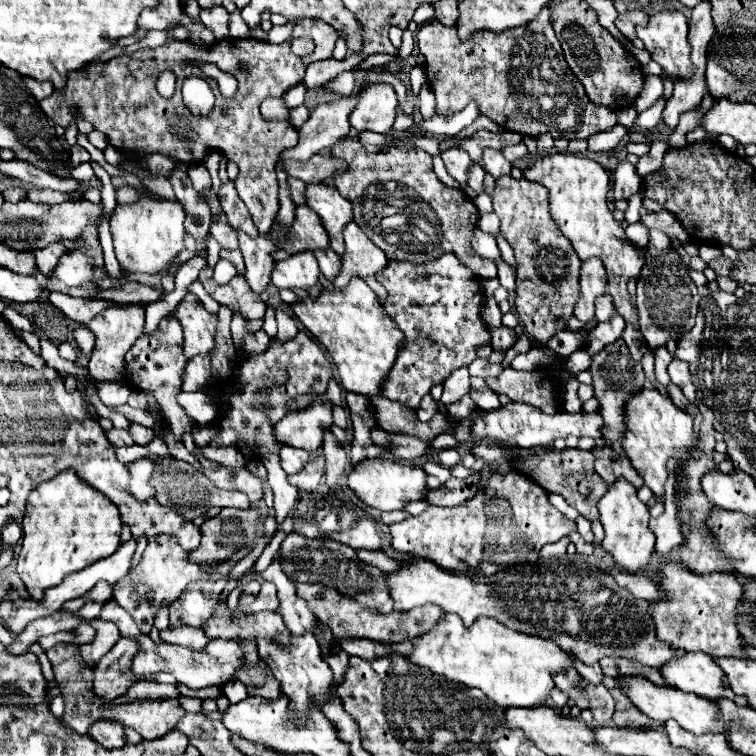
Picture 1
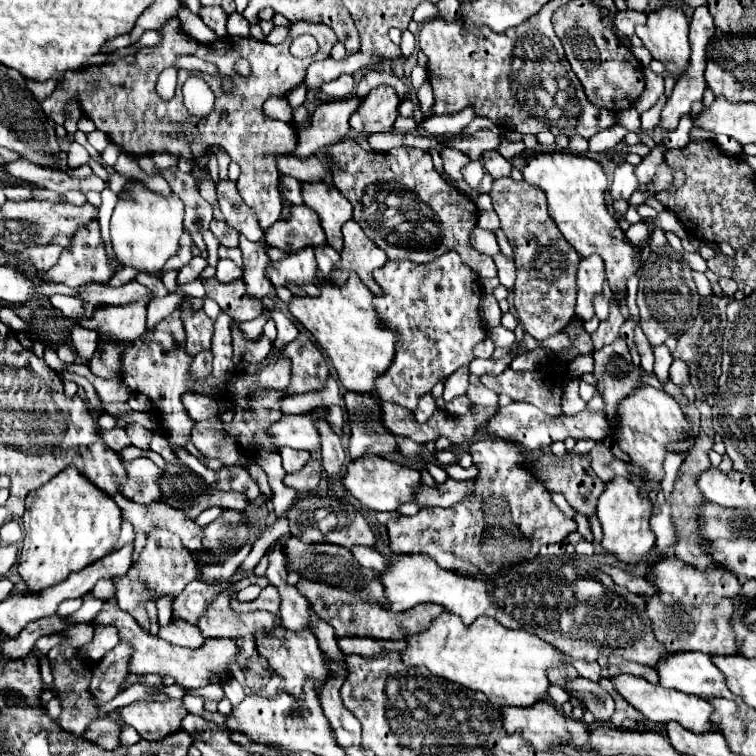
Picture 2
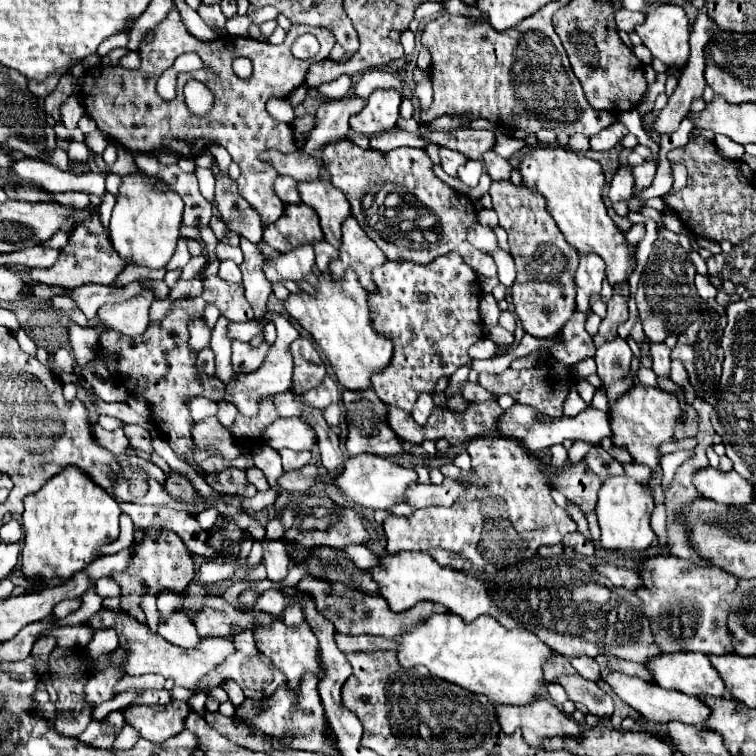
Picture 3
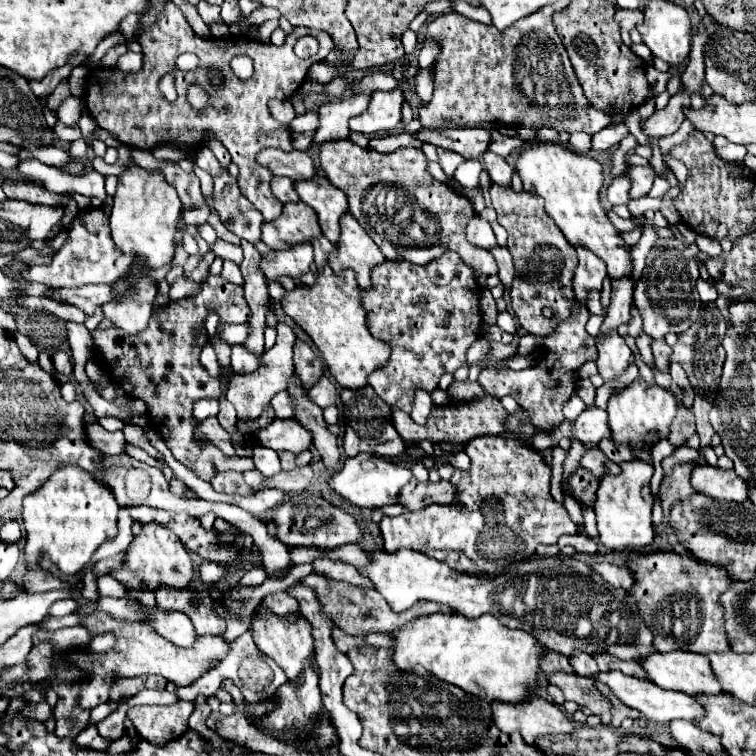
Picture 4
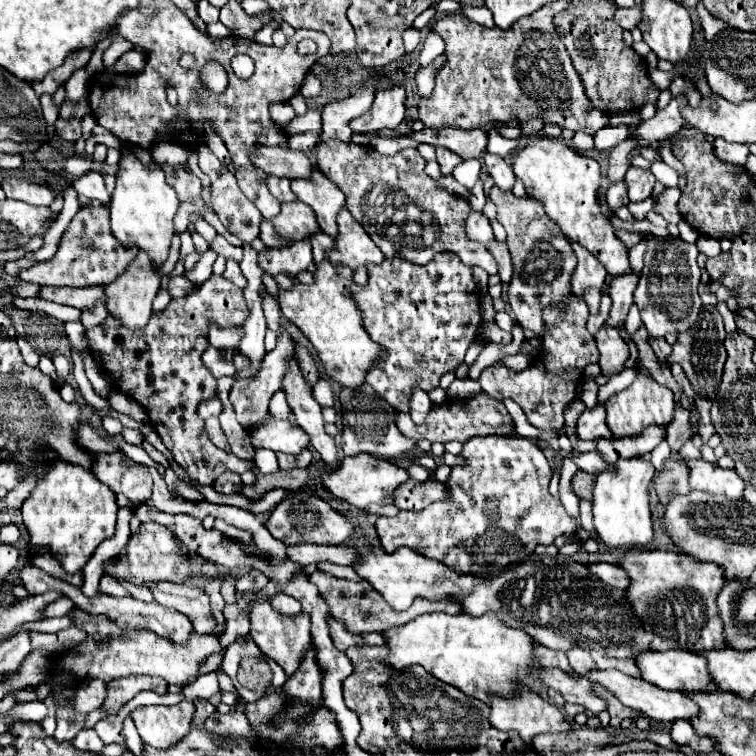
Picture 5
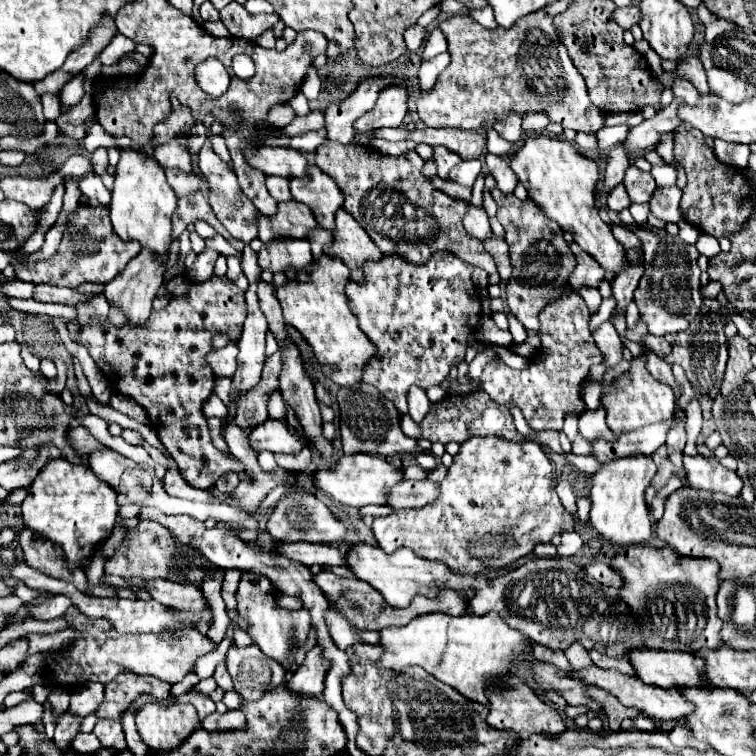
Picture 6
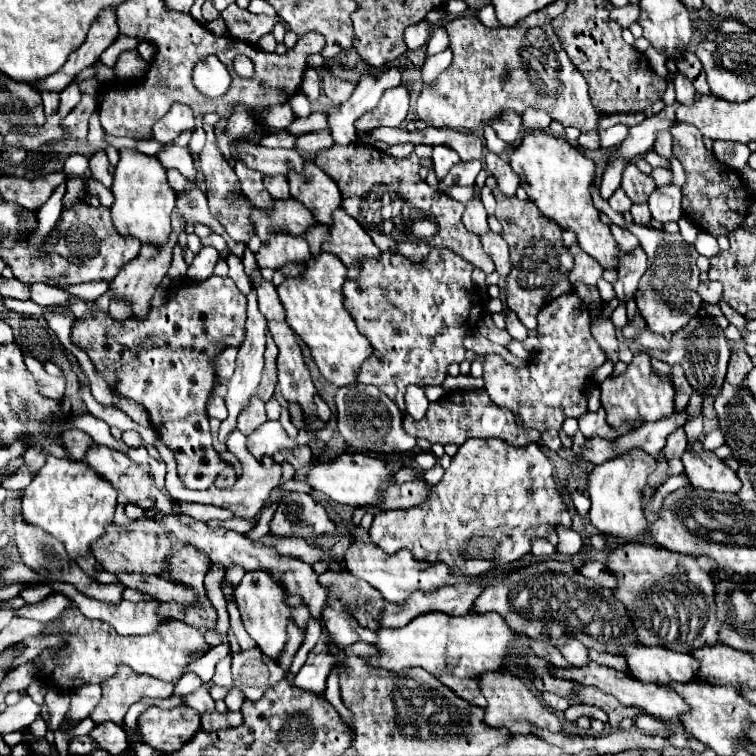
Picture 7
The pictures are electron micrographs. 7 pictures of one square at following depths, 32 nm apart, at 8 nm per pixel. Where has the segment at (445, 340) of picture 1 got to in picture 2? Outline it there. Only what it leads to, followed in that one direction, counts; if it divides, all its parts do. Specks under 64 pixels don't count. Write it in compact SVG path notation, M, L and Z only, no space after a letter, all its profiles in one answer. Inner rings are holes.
M446 252L428 264L388 260L384 268L376 270L374 280L384 288L384 296L374 298L376 310L402 336L392 368L376 380L376 394L416 410L420 396L428 394L436 382L446 380L460 366L468 366L474 360L472 348L488 338L480 318L482 288L478 276L462 264L456 252Z

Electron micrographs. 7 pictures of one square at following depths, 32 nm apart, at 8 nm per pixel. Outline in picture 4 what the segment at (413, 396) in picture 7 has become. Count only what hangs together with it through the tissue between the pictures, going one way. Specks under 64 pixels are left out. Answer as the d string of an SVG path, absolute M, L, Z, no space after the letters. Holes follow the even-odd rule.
M418 392L410 416L412 416L412 420L414 420L416 424L426 424L426 418L428 418L428 414L432 412L432 408L434 408L434 402L432 402L430 394L428 394L428 392Z

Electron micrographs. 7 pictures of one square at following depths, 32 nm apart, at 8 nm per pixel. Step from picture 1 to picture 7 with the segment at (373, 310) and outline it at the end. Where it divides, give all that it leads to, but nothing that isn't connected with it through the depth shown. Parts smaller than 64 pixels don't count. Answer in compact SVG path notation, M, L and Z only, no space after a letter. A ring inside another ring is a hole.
M322 252L320 256L312 256L312 260L306 264L306 268L304 268L302 274L298 274L298 276L286 276L286 280L276 288L278 296L280 296L280 302L282 302L284 310L286 310L286 322L288 322L288 326L294 328L294 332L310 348L312 358L318 364L322 376L326 380L330 380L332 384L336 384L336 386L348 386L348 384L358 382L358 372L360 372L362 362L366 358L370 358L372 352L374 352L372 344L368 342L366 336L362 336L358 332L358 326L356 326L352 314L344 306L342 284L346 282L346 276L348 276L348 268L336 256L332 256L328 252Z

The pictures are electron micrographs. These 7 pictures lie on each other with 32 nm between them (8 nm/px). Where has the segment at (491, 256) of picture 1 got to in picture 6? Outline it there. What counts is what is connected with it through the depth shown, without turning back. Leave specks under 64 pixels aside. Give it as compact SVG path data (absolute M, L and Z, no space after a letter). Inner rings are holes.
M470 206L466 216L464 216L464 228L470 236L478 238L478 240L486 240L492 236L492 230L490 230L490 222L488 222L488 216L482 208L476 208L476 206Z

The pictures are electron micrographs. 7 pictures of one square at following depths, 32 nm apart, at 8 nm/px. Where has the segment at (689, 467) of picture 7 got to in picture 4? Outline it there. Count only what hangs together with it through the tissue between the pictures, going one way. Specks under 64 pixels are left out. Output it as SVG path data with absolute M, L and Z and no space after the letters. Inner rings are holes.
M696 466L692 472L692 486L696 492L712 496L716 500L744 502L748 500L748 482L734 470L720 470L712 466Z

